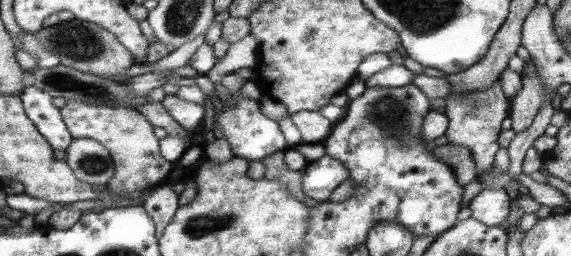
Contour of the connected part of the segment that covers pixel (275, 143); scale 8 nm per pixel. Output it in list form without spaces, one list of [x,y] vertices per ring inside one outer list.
[[[238,94],[234,96],[238,100],[237,104],[233,108],[228,108],[224,105],[223,112],[221,114],[217,112],[214,119],[222,130],[223,135],[228,139],[235,156],[244,157],[250,162],[262,160],[276,151],[289,149],[281,125],[277,125],[275,120],[263,115],[258,100],[243,98]]]

